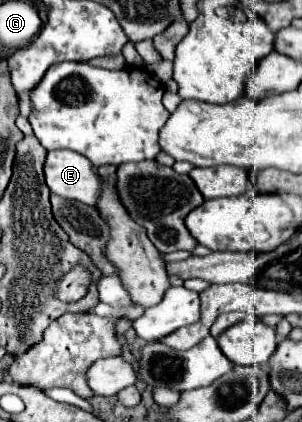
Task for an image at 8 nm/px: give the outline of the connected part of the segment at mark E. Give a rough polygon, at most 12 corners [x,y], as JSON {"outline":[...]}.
{"outline":[[51,150],[43,172],[53,194],[97,204],[101,180],[85,156]]}

